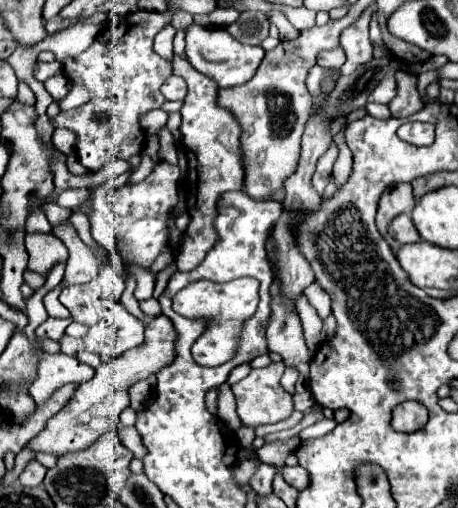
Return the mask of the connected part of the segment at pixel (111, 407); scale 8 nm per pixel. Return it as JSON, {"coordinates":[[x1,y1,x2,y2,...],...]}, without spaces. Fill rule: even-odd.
{"coordinates":[[160,314,148,324,146,330,146,342,138,348,126,350,120,358,114,358,106,364,102,364,94,378,80,384,70,398,70,402,46,422,46,428,32,438,32,442,26,444,28,450,34,454,38,452,48,452,54,456,62,456,66,452,78,452,86,450,92,446,104,432,116,430,120,422,120,414,126,406,130,406,130,396,128,390,132,384,146,380,150,374,158,374,162,368,170,366,172,360,176,358,176,328,170,322,170,318]]}

